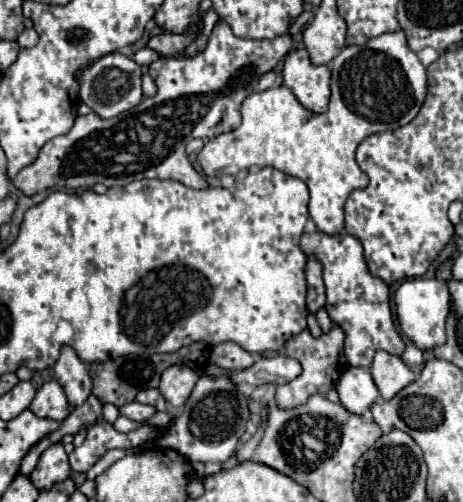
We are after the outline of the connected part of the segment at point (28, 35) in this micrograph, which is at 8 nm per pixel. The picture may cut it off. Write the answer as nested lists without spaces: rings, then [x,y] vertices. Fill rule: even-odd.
[[[28,28],[28,30],[24,30],[24,32],[18,36],[16,42],[20,44],[20,48],[32,48],[32,46],[38,42],[38,34],[36,34],[34,28]]]

